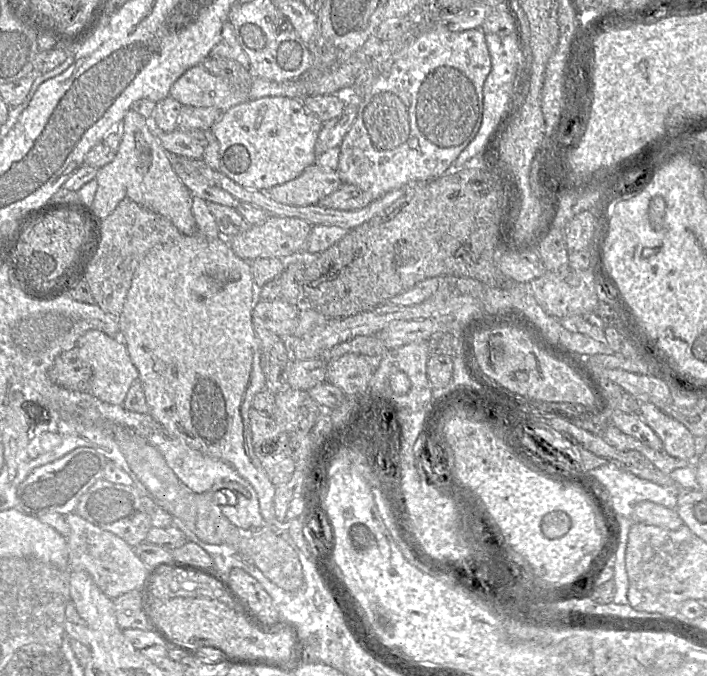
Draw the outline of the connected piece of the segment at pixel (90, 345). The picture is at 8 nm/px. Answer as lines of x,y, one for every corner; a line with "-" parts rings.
92,329
79,338
77,347
81,357
92,370
89,392
109,404
123,405
130,386
139,379
139,372
129,356
124,342
120,338
112,338
100,330

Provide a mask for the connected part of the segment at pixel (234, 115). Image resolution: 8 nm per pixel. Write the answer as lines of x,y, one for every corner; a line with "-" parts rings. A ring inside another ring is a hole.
266,96
249,99
224,111
211,132
220,146
219,170
243,187
268,191
298,177
305,168
317,161
316,142
322,128
322,121
309,110
302,99
285,96

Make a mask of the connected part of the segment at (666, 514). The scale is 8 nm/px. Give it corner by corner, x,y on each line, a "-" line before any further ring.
642,501
634,506
632,522
655,525
668,530
677,530
684,524
675,509
651,501

